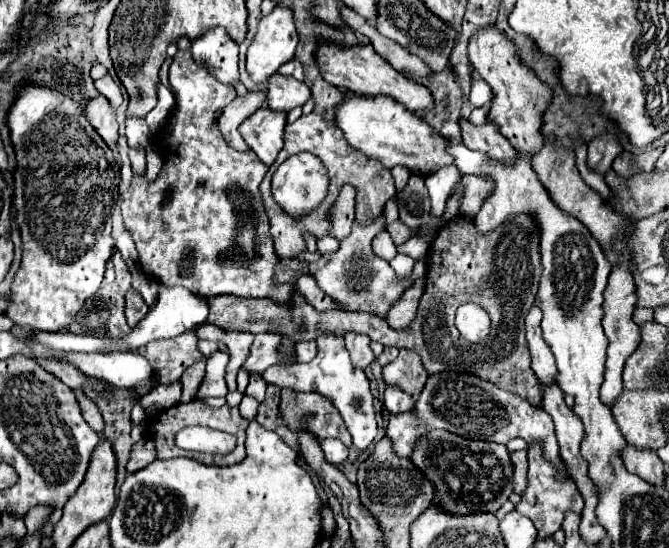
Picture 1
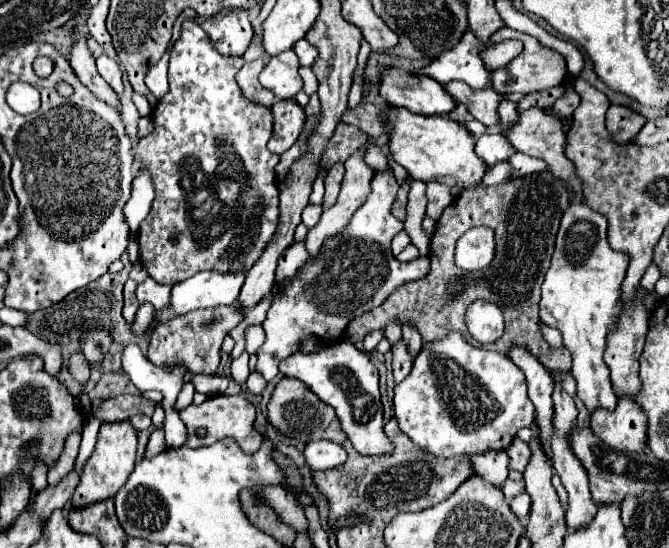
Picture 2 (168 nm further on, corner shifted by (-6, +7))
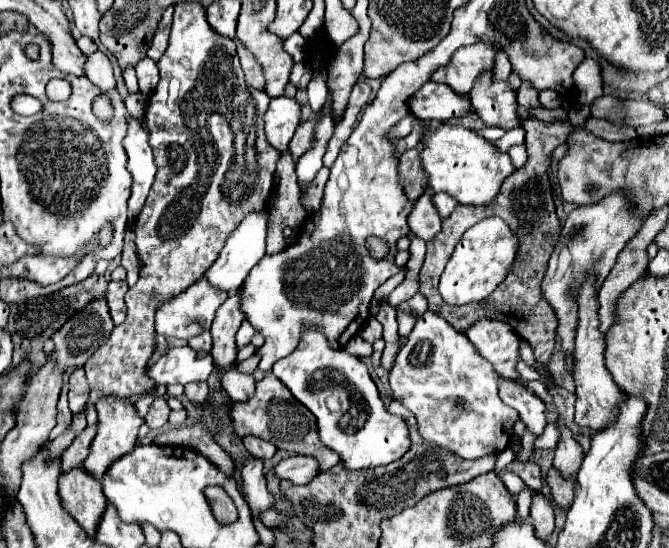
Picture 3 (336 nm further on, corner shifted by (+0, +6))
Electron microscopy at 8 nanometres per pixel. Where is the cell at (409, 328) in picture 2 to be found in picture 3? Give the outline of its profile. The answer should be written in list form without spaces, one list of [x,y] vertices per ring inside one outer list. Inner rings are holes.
[[[415,294],[411,300],[399,304],[397,322],[399,322],[401,338],[407,338],[411,334],[415,322],[419,320],[419,316],[423,316],[423,312],[427,312],[427,300],[421,294]]]

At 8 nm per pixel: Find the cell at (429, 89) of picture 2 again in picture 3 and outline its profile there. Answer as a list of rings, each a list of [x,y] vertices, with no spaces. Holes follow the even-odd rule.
[[[429,80],[407,100],[407,108],[409,114],[419,118],[421,122],[427,120],[445,122],[449,118],[471,112],[471,102],[455,94],[447,84]]]

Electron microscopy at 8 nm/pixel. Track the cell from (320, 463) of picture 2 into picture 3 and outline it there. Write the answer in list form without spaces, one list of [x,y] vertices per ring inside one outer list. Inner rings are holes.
[[[289,456],[275,466],[275,474],[281,480],[291,480],[295,484],[307,484],[319,474],[319,460],[313,456]]]

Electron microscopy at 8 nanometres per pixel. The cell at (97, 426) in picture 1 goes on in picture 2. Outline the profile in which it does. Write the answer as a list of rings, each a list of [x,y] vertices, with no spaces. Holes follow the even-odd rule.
[[[81,351],[71,353],[69,363],[67,363],[67,371],[69,371],[69,373],[73,375],[73,379],[79,381],[81,385],[87,383],[87,379],[89,379],[89,365],[87,365],[87,359],[81,355]]]

